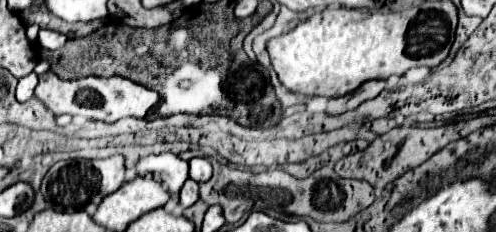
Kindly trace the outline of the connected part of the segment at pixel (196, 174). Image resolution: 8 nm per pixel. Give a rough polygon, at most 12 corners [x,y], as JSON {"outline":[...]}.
{"outline":[[195,157],[189,161],[189,177],[205,183],[213,175],[207,159]]}

